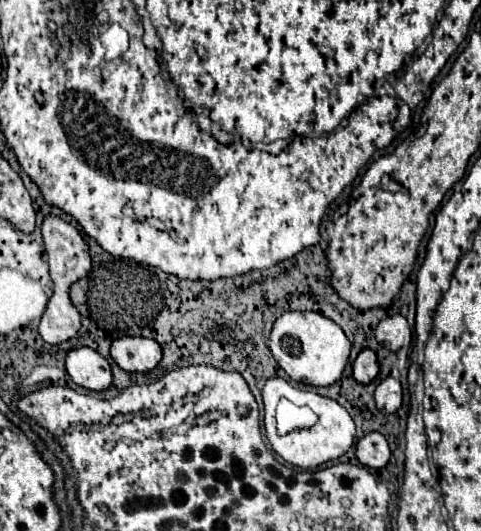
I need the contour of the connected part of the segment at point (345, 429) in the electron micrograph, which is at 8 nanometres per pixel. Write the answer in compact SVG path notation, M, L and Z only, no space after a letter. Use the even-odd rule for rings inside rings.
M273 377L265 383L263 387L263 405L265 405L265 429L267 429L267 439L271 443L271 447L291 465L299 467L299 469L315 469L319 467L321 463L327 463L327 461L333 461L333 459L339 459L341 455L345 455L351 445L355 443L355 423L349 415L349 411L339 405L335 399L329 399L329 397L323 397L323 395L317 395L313 391L305 391L305 389L297 389L293 387L291 383L287 383L285 379L281 377ZM281 397L287 397L289 401L293 401L295 405L307 405L313 409L313 413L317 413L319 421L315 427L311 429L305 429L305 431L295 431L295 433L289 433L285 437L279 437L277 431L275 431L275 407L277 407L277 401Z

